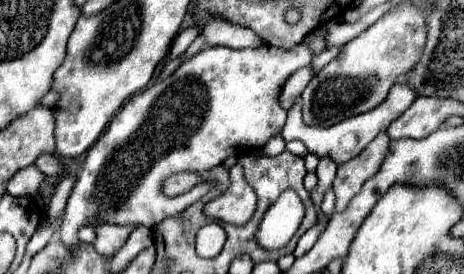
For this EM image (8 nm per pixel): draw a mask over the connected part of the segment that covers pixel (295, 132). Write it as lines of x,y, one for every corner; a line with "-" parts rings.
399,79
399,81
393,85
391,93
387,95
387,99
385,99
381,105
377,105
375,109
371,109
371,111
367,111
367,113
349,117
349,119
345,119
345,121
337,123
337,125
331,125
331,127
307,127
307,125
303,123
301,113
302,106
299,105
301,103
297,101
297,103
291,107
291,111
287,111
287,121
285,121
285,127
283,127
281,135
283,135
285,141
299,139
299,141
303,141
303,143
307,145
307,149
309,149
311,153
315,153
317,157
327,155
327,157
331,157
337,165
341,165
343,161
349,161
351,157
355,157
357,153
361,153
361,151
365,149
365,145
371,143
381,131
385,131
385,129
391,125
391,121
395,121
405,109
409,109
409,105
411,105
415,99
417,99
417,93
407,85
405,79

